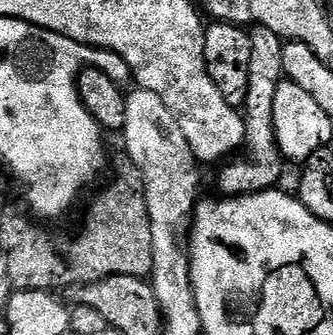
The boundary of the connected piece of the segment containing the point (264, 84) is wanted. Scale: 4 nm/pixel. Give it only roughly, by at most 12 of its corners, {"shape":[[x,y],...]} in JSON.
{"shape":[[249,29],[243,160],[221,165],[222,196],[269,192],[282,176],[272,105],[284,41]]}

